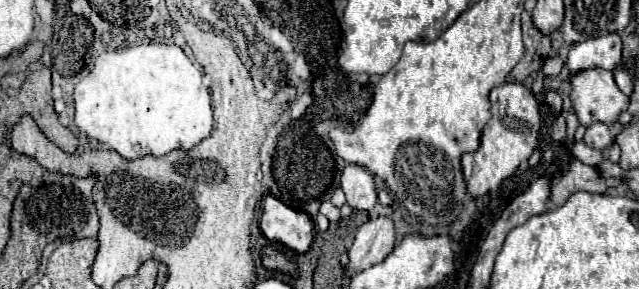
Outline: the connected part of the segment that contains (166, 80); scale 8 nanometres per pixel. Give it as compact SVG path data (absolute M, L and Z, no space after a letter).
M160 22L154 28L155 44L104 52L96 58L86 78L76 74L66 77L65 85L52 85L59 122L78 139L78 148L72 154L114 150L134 160L146 154L164 156L174 148L190 150L210 136L212 106L210 90L202 84L204 70L194 64L193 53L175 25Z

